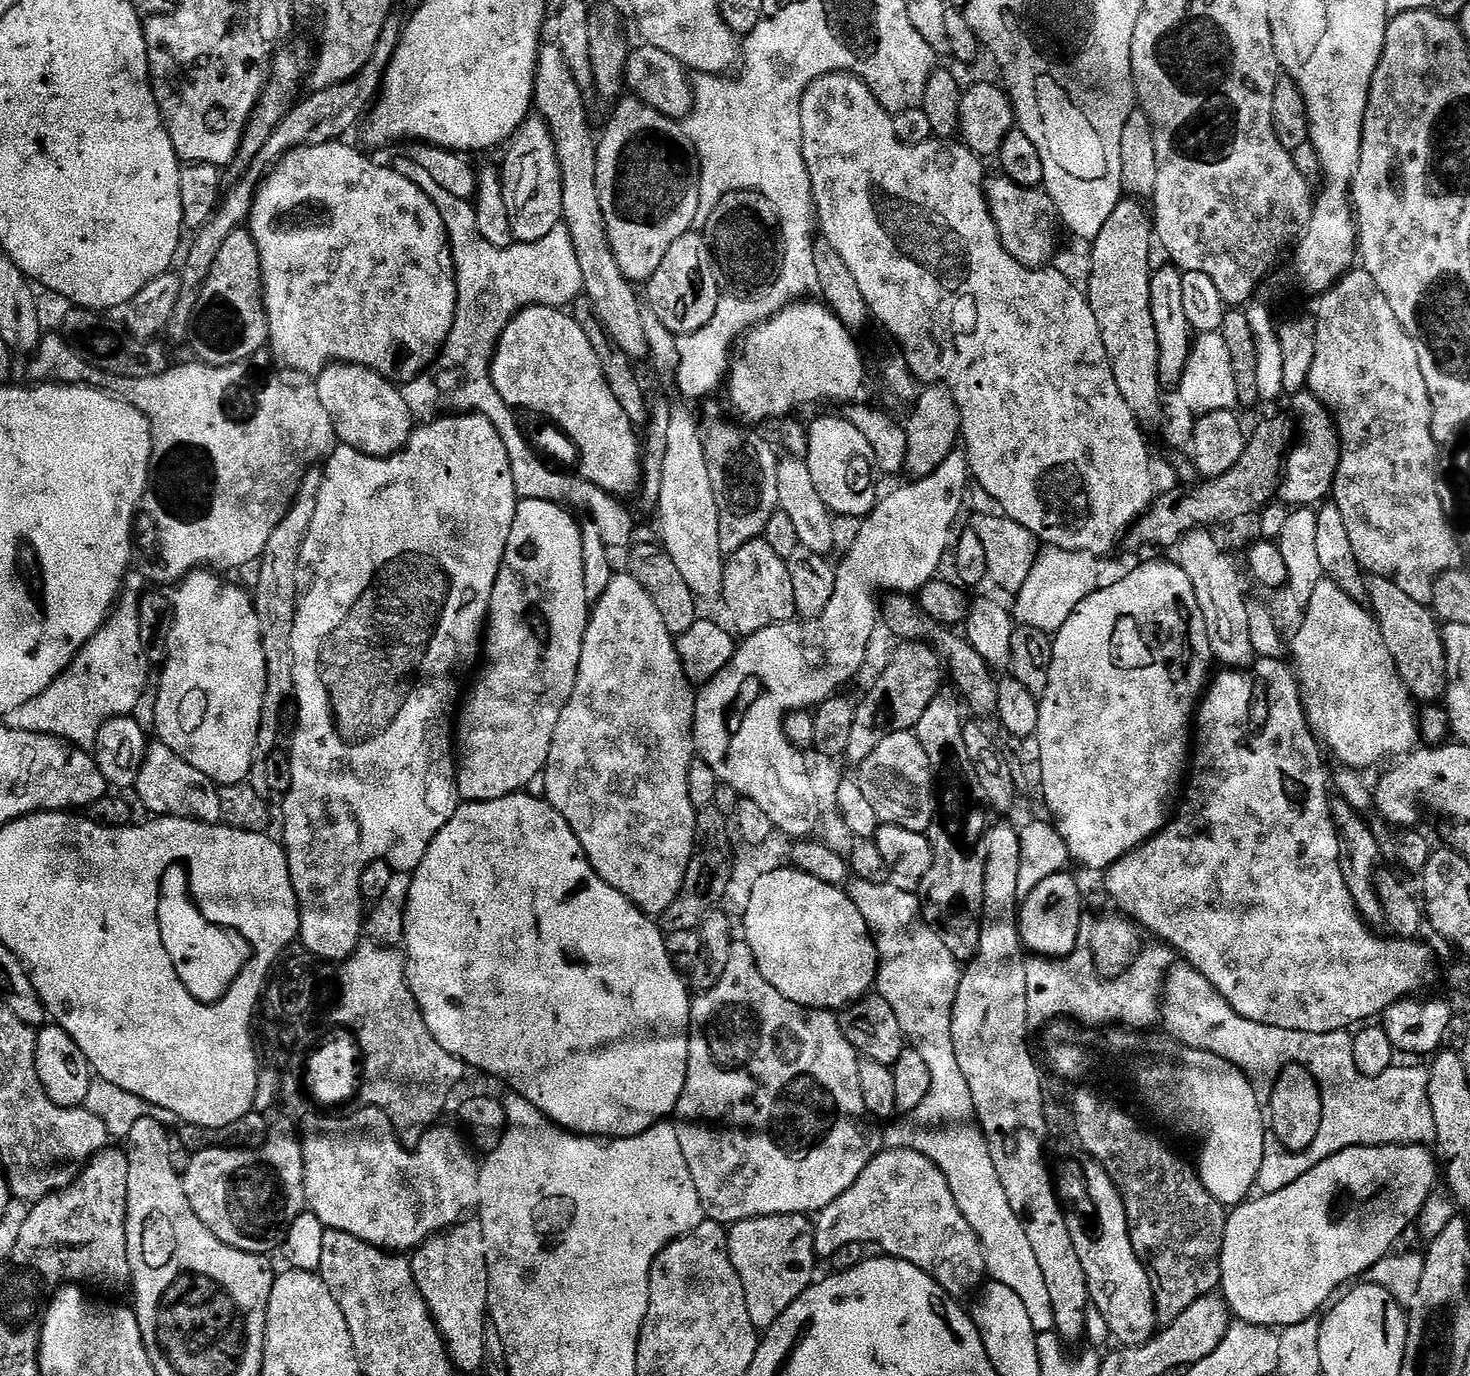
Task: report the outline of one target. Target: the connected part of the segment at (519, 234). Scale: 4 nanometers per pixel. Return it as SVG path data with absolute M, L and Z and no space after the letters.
M529 115L523 126L517 130L507 145L508 153L504 156L502 179L504 182L504 197L506 210L510 214L510 230L513 241L521 244L533 244L554 226L562 222L562 170L554 138L546 126L546 122L539 115Z

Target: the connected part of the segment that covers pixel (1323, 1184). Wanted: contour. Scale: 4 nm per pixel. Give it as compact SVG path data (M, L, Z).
M1414 1142L1405 1145L1382 1144L1374 1148L1347 1148L1334 1153L1330 1158L1326 1158L1324 1162L1318 1163L1318 1166L1307 1171L1296 1182L1291 1182L1286 1189L1278 1190L1276 1193L1263 1193L1255 1198L1245 1200L1242 1204L1235 1205L1227 1213L1228 1221L1224 1227L1222 1254L1220 1255L1220 1282L1218 1285L1224 1301L1228 1304L1229 1313L1241 1324L1253 1324L1262 1328L1283 1330L1302 1322L1306 1318L1317 1315L1341 1289L1360 1278L1355 1278L1355 1276L1360 1276L1363 1272L1365 1274L1371 1273L1373 1266L1395 1249L1398 1236L1407 1227L1415 1225L1419 1221L1420 1211L1427 1206L1428 1199L1431 1198L1432 1191L1436 1188L1436 1180L1438 1184L1437 1157L1429 1149L1428 1153L1424 1148L1427 1147L1419 1146Z

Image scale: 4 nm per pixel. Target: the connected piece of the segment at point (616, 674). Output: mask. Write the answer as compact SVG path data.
M631 574L613 575L610 586L606 586L606 594L591 609L586 626L586 634L582 642L582 658L578 662L578 678L574 682L574 694L570 694L570 702L562 710L562 718L558 718L558 726L554 726L554 742L550 742L548 765L544 767L546 788L543 799L547 800L566 822L570 822L570 830L574 830L574 838L582 846L590 866L602 878L602 882L610 882L618 894L630 898L634 906L638 906L647 915L658 918L678 898L684 888L686 870L690 866L696 851L696 813L698 809L690 802L690 766L697 759L696 739L692 733L694 726L694 710L696 709L696 692L694 685L688 681L680 655L676 649L676 640L670 630L666 630L666 622L654 606L654 600L640 582Z

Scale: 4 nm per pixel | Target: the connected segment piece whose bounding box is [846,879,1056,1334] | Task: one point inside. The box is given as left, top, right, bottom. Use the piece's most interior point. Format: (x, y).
(918, 976)

